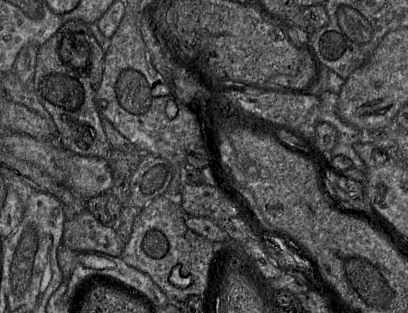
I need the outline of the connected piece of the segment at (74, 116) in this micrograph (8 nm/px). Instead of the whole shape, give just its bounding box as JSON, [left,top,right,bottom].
[34,20,111,159]

